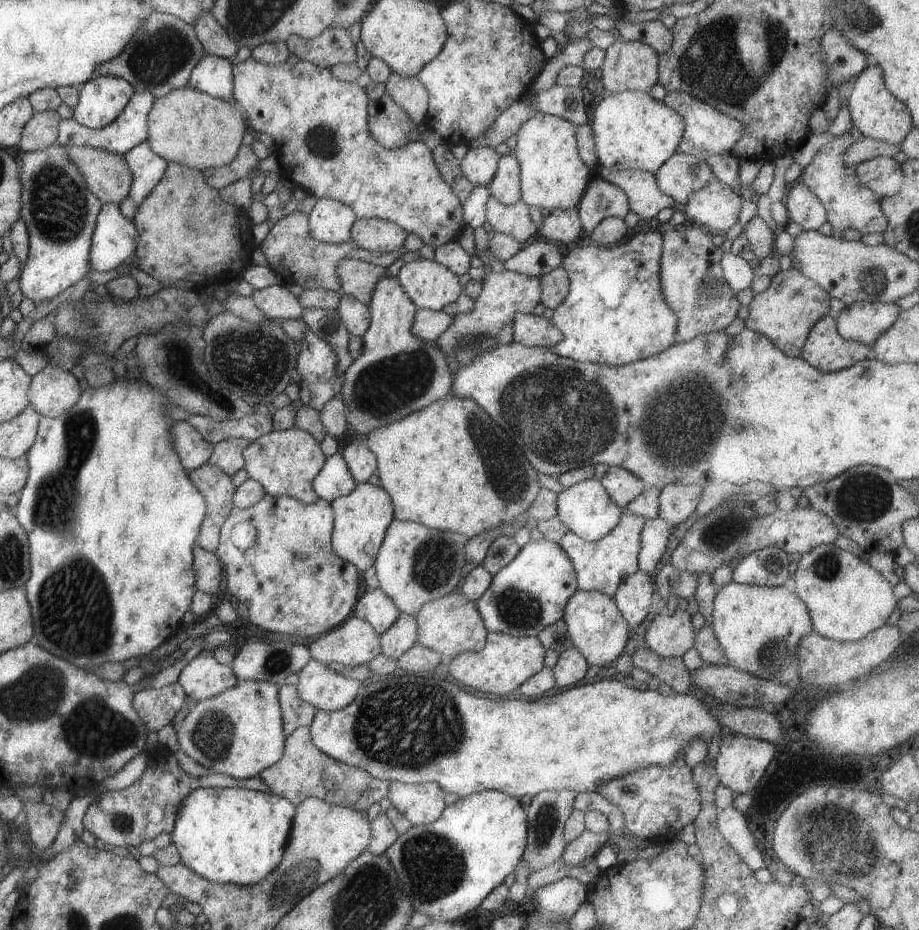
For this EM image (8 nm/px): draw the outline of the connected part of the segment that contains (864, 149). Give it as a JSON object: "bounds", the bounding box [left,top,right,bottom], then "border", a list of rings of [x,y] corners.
{"bounds":[842,137,900,167],"border":[[[863,137],[857,142],[852,142],[844,150],[842,160],[847,167],[854,167],[860,162],[872,159],[876,156],[891,157],[900,150],[899,145],[892,145],[880,140]]]}

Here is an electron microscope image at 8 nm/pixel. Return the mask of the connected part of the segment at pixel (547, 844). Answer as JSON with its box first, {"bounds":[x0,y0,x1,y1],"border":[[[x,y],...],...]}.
{"bounds":[522,789,576,871],"border":[[[571,789],[541,791],[533,795],[529,804],[524,807],[527,819],[526,845],[522,859],[531,871],[546,867],[560,859],[564,846],[567,844],[562,837],[564,824],[573,810],[576,792]]]}

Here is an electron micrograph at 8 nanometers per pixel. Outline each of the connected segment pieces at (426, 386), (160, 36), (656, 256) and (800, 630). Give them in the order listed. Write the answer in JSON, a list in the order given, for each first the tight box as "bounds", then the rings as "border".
[{"bounds":[300,273,453,436],"border":[[[385,273],[376,280],[368,309],[370,323],[362,336],[361,354],[356,359],[350,357],[350,335],[345,326],[342,325],[335,309],[303,308],[300,314],[300,319],[306,324],[306,328],[327,342],[336,354],[336,369],[338,375],[342,376],[339,396],[346,406],[348,429],[351,429],[355,434],[361,434],[361,436],[377,427],[387,426],[389,423],[447,396],[452,390],[453,377],[441,351],[432,342],[423,342],[411,334],[411,323],[417,308],[395,277]]]},{"bounds":[95,10,203,99],"border":[[[151,10],[124,49],[114,59],[101,63],[95,75],[122,78],[129,82],[134,92],[147,91],[156,99],[170,90],[187,87],[191,69],[203,55],[193,25],[176,16]]]},{"bounds":[550,230,676,366],"border":[[[643,230],[621,244],[585,247],[573,246],[562,258],[561,266],[568,278],[565,298],[553,309],[550,323],[563,335],[562,341],[553,345],[553,354],[579,362],[621,366],[633,360],[641,360],[659,354],[663,348],[675,342],[676,316],[666,305],[659,284],[662,232]]]},{"bounds":[710,579,812,689],"border":[[[731,579],[712,600],[710,627],[729,666],[792,689],[799,684],[796,650],[799,639],[812,631],[812,622],[807,607],[789,585],[760,587]]]}]

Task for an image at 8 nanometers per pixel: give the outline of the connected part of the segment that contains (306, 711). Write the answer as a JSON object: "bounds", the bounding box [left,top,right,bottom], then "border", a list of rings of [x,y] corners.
{"bounds":[278,684,316,736],"border":[[[282,684],[278,688],[278,703],[282,714],[282,729],[286,736],[297,727],[309,727],[316,708],[303,702],[293,685]]]}

